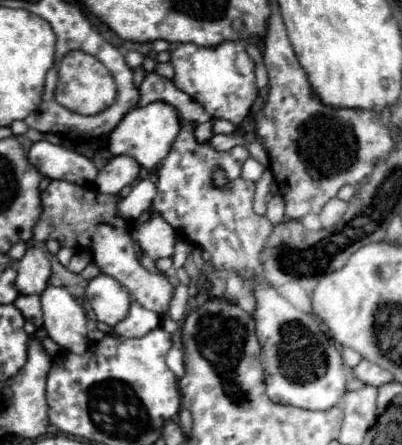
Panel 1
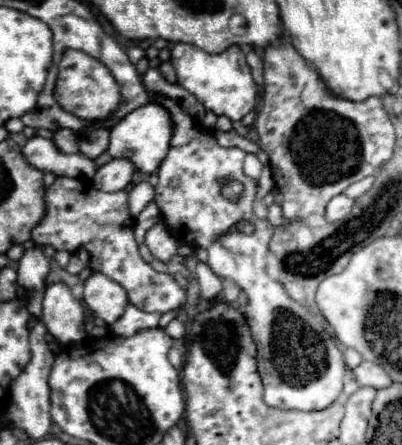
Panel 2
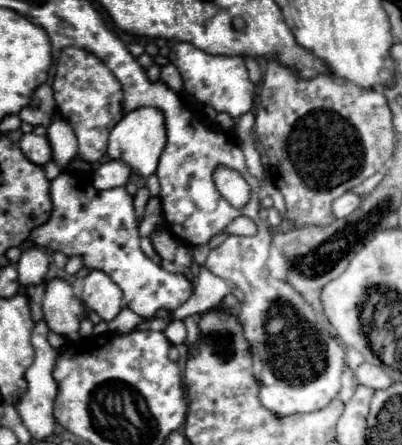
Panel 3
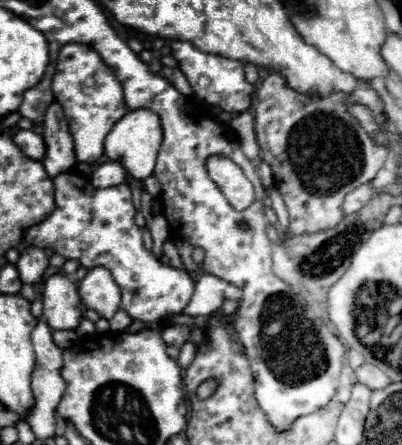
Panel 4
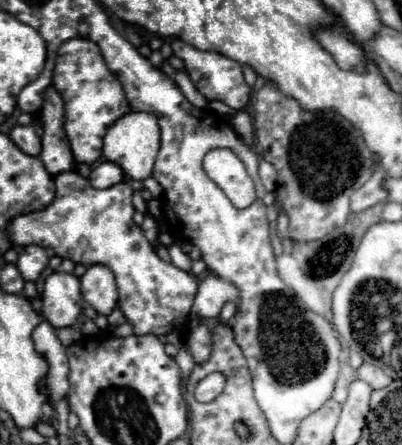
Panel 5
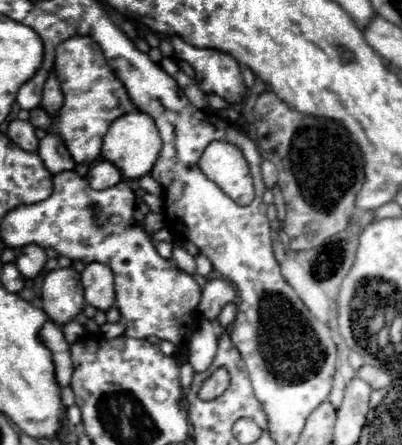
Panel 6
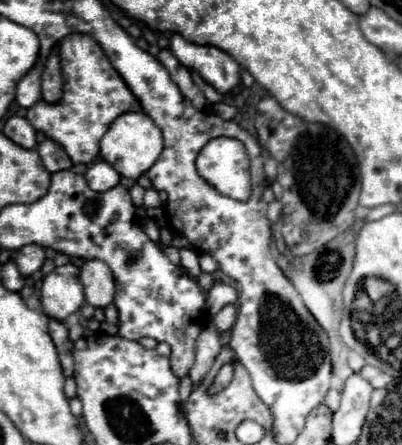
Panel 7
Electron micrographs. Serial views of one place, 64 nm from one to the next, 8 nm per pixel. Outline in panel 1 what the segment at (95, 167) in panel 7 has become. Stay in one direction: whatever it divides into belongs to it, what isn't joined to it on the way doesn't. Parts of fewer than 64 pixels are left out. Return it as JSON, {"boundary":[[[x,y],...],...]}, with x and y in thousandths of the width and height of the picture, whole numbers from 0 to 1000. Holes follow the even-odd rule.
{"boundary":[[[284,351],[249,382],[239,422],[254,436],[294,436],[308,418],[328,413],[348,391],[348,369],[323,351]]]}

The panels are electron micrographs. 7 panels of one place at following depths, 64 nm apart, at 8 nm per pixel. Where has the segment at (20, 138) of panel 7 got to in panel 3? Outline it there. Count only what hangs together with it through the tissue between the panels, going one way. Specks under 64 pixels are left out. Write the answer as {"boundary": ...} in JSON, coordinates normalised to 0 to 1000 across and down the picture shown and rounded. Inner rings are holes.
{"boundary":[[[85,297],[60,301],[50,315],[50,333],[60,351],[85,364],[90,373],[114,373],[129,360],[129,333],[114,306],[95,306]]]}

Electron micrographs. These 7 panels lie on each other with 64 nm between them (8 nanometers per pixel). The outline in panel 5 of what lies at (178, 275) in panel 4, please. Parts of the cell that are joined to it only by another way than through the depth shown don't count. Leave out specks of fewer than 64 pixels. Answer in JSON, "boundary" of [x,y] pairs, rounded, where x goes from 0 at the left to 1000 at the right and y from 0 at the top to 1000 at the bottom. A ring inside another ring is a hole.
{"boundary":[[[154,387],[139,400],[134,454],[104,476],[80,476],[30,494],[20,530],[45,553],[95,548],[104,557],[129,557],[154,580],[214,580],[184,584],[209,598],[269,598],[294,625],[294,688],[333,733],[333,751],[408,755],[428,742],[453,742],[478,692],[493,634],[473,611],[398,584],[383,553],[368,548],[358,521],[323,494],[323,485],[333,485],[328,422],[313,409],[264,427],[239,427],[199,391]]]}

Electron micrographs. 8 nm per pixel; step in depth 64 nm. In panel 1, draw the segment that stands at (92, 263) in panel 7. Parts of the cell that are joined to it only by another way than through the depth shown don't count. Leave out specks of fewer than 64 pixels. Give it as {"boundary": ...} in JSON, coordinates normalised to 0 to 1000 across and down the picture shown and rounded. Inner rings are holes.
{"boundary":[[[249,616],[219,634],[214,665],[224,670],[229,697],[244,724],[289,733],[323,697],[323,656],[279,620]]]}

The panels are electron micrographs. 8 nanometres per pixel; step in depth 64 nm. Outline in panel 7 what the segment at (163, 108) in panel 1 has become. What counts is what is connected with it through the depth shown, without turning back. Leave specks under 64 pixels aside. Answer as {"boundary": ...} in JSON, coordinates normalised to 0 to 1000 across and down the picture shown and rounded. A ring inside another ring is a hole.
{"boundary":[[[313,252],[294,261],[249,319],[249,351],[269,369],[279,369],[299,387],[299,396],[328,404],[343,404],[353,391],[363,391],[393,360],[398,342],[403,342],[398,288],[388,288],[378,265],[358,252]]]}

